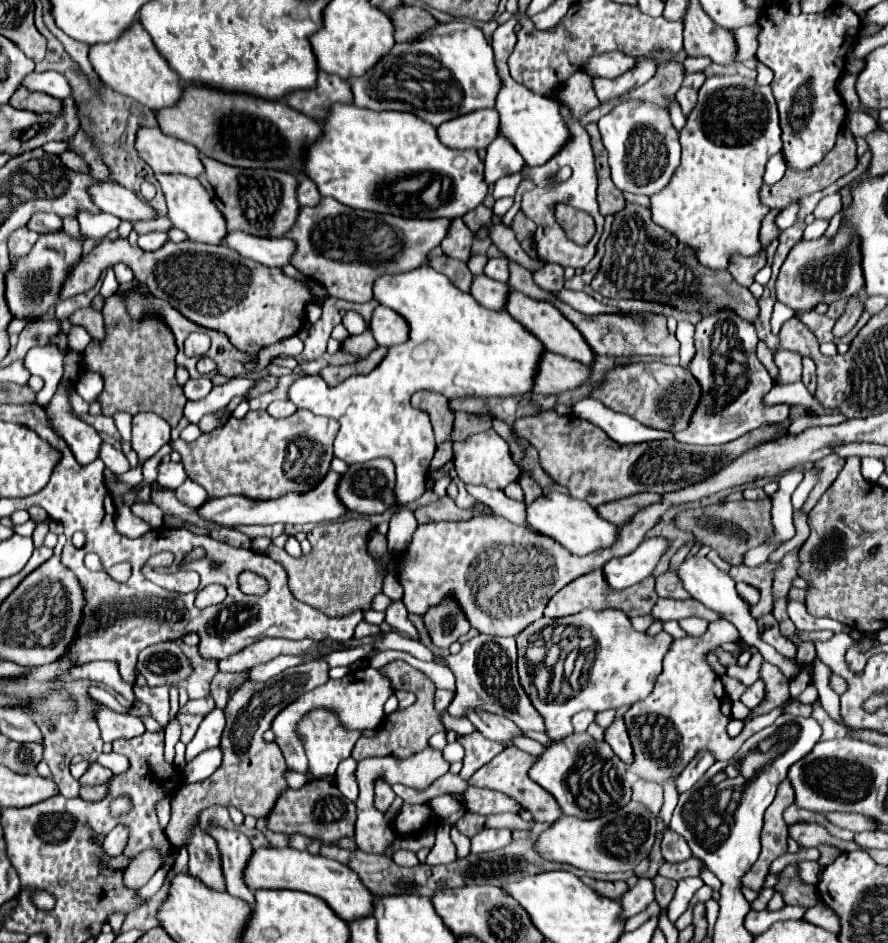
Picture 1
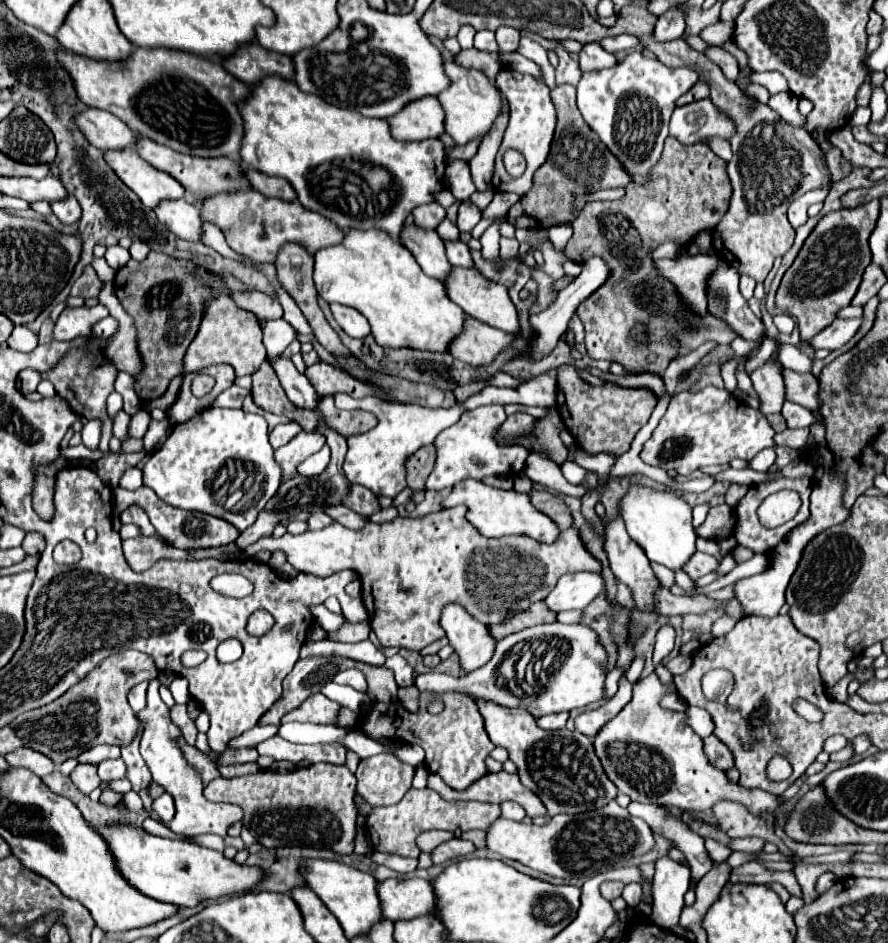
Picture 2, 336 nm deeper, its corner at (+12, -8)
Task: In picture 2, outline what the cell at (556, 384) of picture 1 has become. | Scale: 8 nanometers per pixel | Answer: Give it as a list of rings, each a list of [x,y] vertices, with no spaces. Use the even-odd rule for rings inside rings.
[[[474,317],[466,319],[464,333],[452,343],[450,353],[472,365],[472,367],[486,367],[490,365],[496,355],[500,355],[504,349],[508,349],[514,341],[512,333],[504,333],[500,329],[494,329],[490,325],[484,325],[482,321],[476,321]]]

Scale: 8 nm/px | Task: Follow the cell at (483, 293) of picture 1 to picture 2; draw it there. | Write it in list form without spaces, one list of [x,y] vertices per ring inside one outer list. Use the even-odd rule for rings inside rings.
[[[404,227],[400,233],[400,239],[404,243],[404,247],[416,257],[418,265],[424,269],[426,275],[444,281],[444,277],[448,277],[452,265],[446,259],[444,253],[444,241],[440,239],[440,235],[436,231],[428,231],[422,227]]]

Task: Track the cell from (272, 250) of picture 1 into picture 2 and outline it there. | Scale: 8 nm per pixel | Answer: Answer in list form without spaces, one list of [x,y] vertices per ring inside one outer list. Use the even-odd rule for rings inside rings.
[[[186,199],[176,201],[164,201],[154,211],[158,215],[158,221],[170,229],[176,237],[192,243],[202,241],[202,217],[196,205],[192,205]]]

